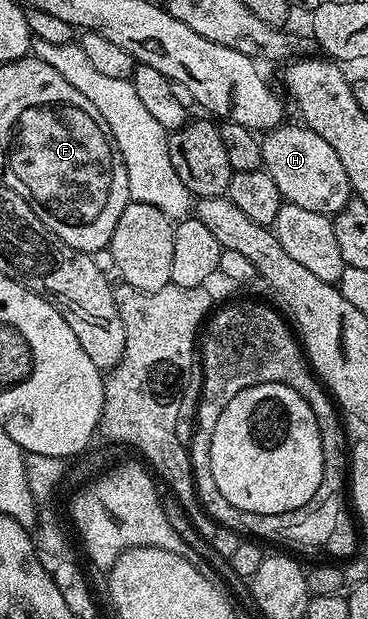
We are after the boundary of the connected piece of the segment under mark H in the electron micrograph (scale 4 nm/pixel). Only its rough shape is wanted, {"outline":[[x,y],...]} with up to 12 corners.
{"outline":[[306,125],[262,138],[282,198],[336,215],[351,198],[339,155]]}

